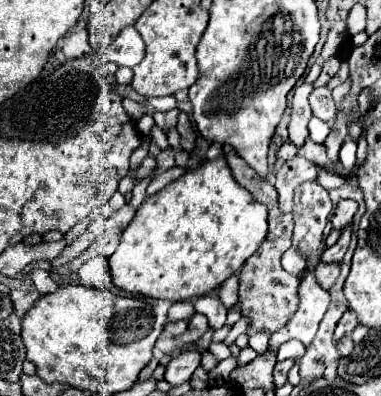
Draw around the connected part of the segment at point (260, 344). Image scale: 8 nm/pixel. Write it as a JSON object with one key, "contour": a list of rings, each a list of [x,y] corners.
{"contour":[[[259,331],[249,337],[248,344],[259,354],[269,347],[270,334],[267,331]]]}

